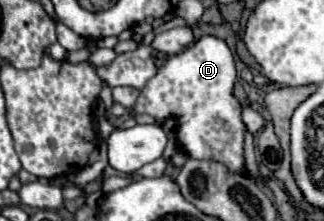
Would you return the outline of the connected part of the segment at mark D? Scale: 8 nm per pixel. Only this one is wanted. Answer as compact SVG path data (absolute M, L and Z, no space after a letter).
M203 36L193 42L185 52L169 56L159 68L157 76L147 82L135 104L135 114L149 114L163 124L171 114L177 116L177 138L181 150L189 156L203 158L215 156L223 160L231 172L245 172L244 135L247 131L242 121L242 106L233 95L235 62L229 46L213 36Z

